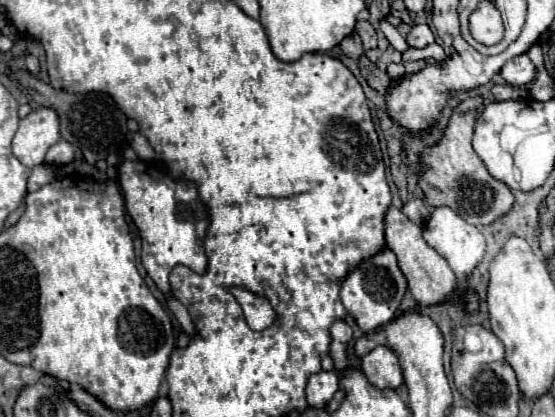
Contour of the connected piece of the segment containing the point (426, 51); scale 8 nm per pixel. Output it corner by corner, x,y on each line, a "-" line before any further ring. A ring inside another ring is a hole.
438,43
426,45
424,49
410,49
404,53
406,61
416,61
416,59
436,59
436,61
444,61
444,49

